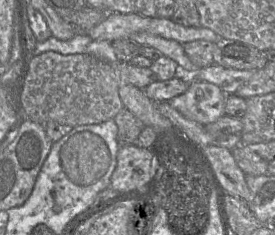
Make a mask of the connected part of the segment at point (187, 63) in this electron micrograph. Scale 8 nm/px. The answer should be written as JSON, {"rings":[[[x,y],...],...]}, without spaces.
{"rings":[[[138,32],[129,36],[140,46],[148,45],[158,49],[165,55],[176,61],[184,70],[189,73],[196,73],[199,69],[193,64],[185,52],[184,44],[172,39],[166,39],[148,32]]]}

